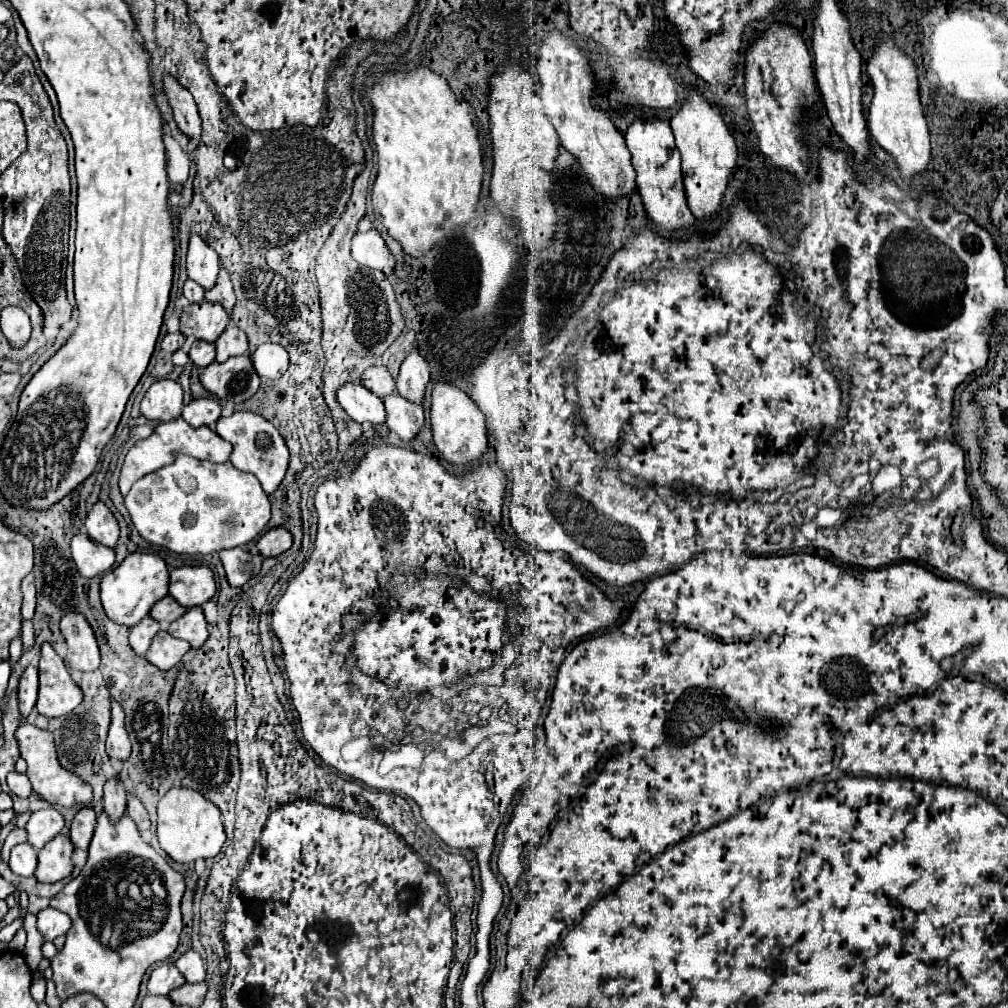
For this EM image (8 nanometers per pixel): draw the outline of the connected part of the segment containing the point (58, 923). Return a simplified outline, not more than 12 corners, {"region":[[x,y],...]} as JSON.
{"region":[[56,908],[37,914],[38,930],[46,940],[66,934],[70,916]]}

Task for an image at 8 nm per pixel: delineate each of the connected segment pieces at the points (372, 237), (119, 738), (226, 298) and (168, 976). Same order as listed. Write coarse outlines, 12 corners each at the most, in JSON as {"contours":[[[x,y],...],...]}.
{"contours":[[[376,230],[358,232],[352,258],[390,272],[396,264]],[[110,698],[106,752],[112,760],[128,760],[130,740],[124,710]],[[220,270],[216,286],[206,292],[208,302],[222,304],[232,314],[236,298],[230,276]],[[172,962],[152,970],[150,994],[168,994],[182,984],[184,976]]]}

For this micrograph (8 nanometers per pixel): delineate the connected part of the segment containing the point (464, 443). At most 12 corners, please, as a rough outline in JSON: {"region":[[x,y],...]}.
{"region":[[434,384],[432,432],[444,460],[472,466],[488,450],[478,406]]}

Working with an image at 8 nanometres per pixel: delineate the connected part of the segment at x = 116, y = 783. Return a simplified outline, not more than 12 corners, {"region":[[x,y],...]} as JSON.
{"region":[[118,776],[104,786],[104,810],[118,820],[126,810],[126,790]]}

